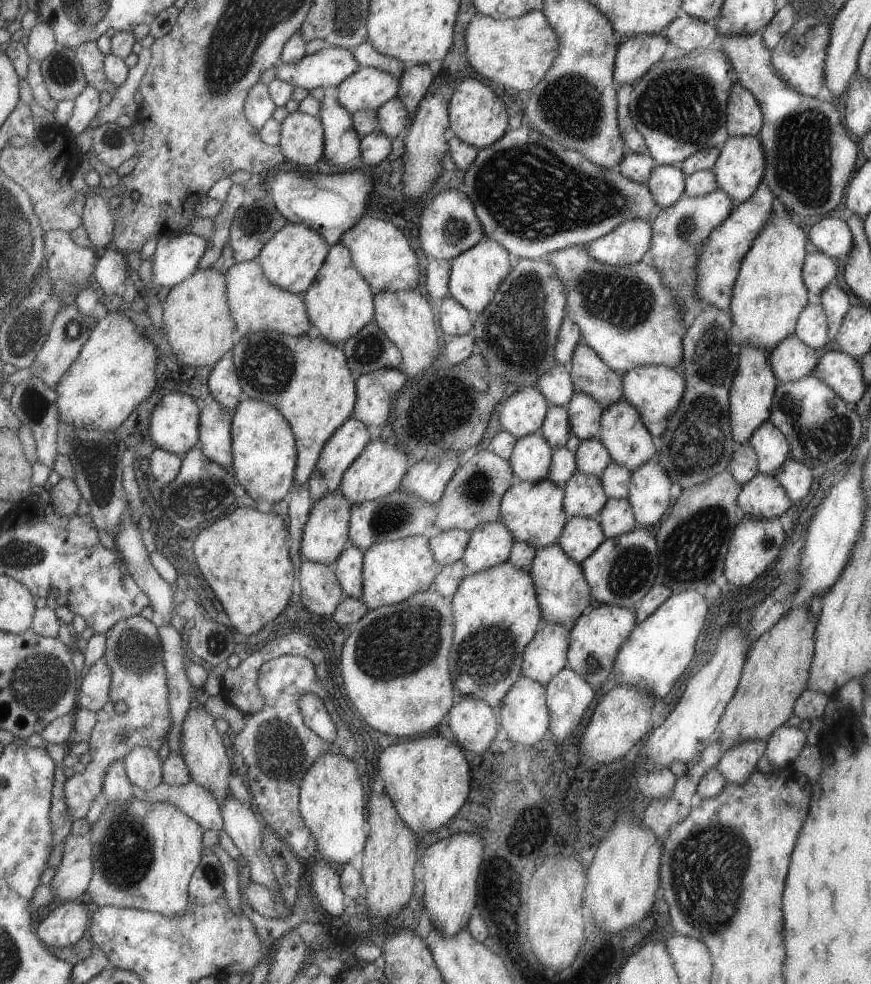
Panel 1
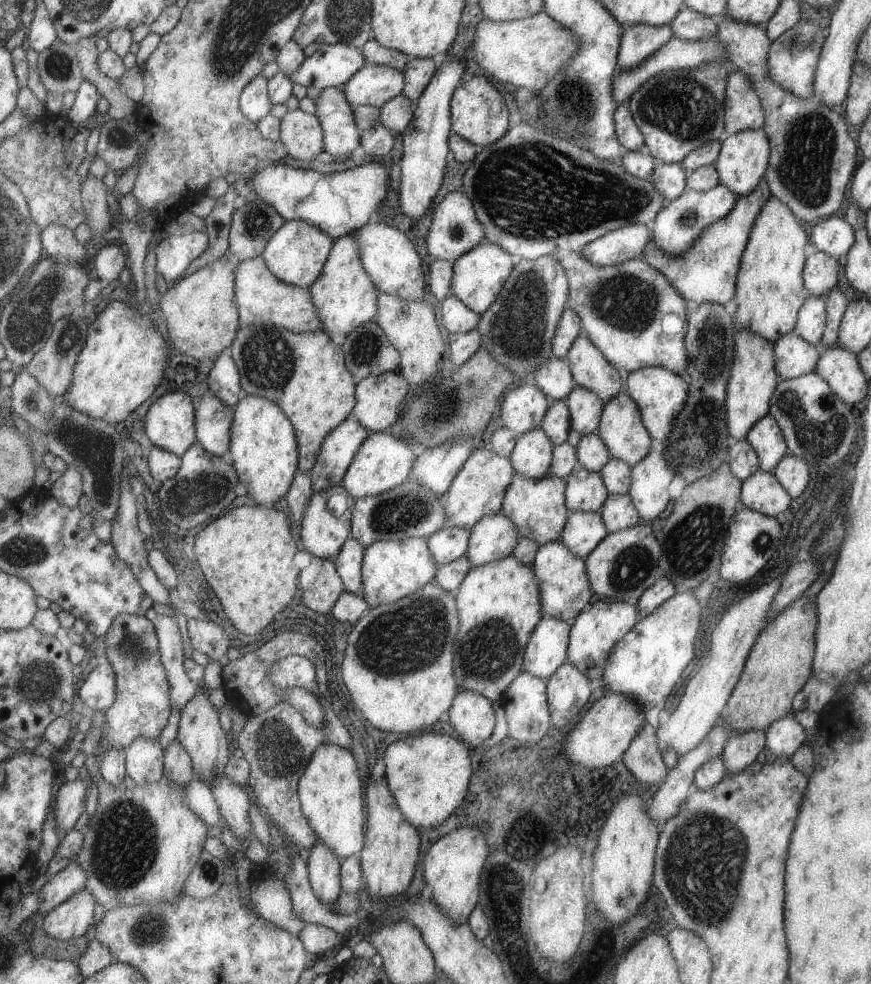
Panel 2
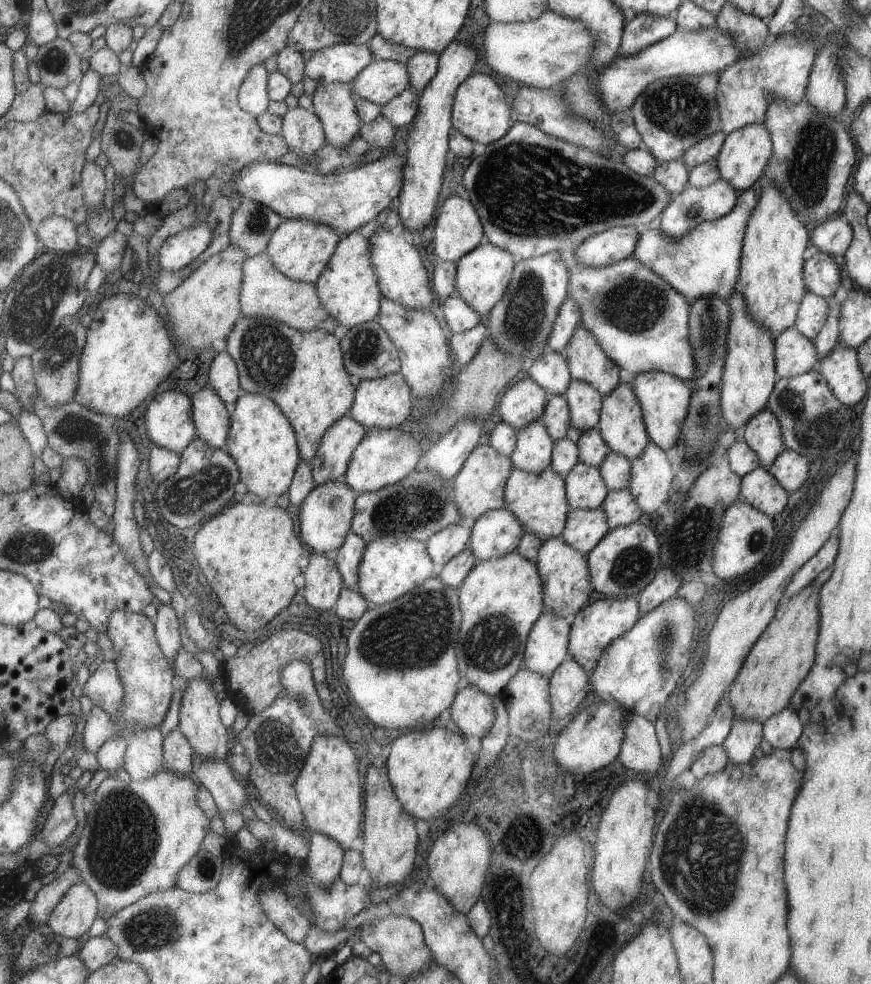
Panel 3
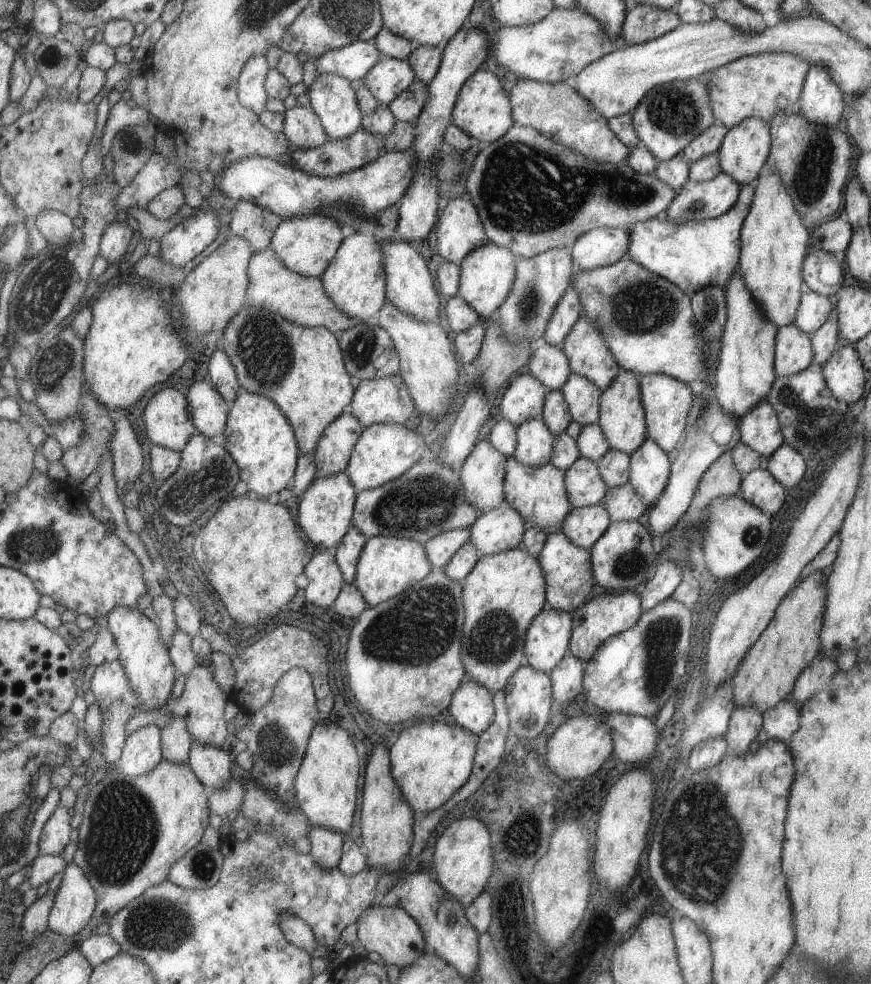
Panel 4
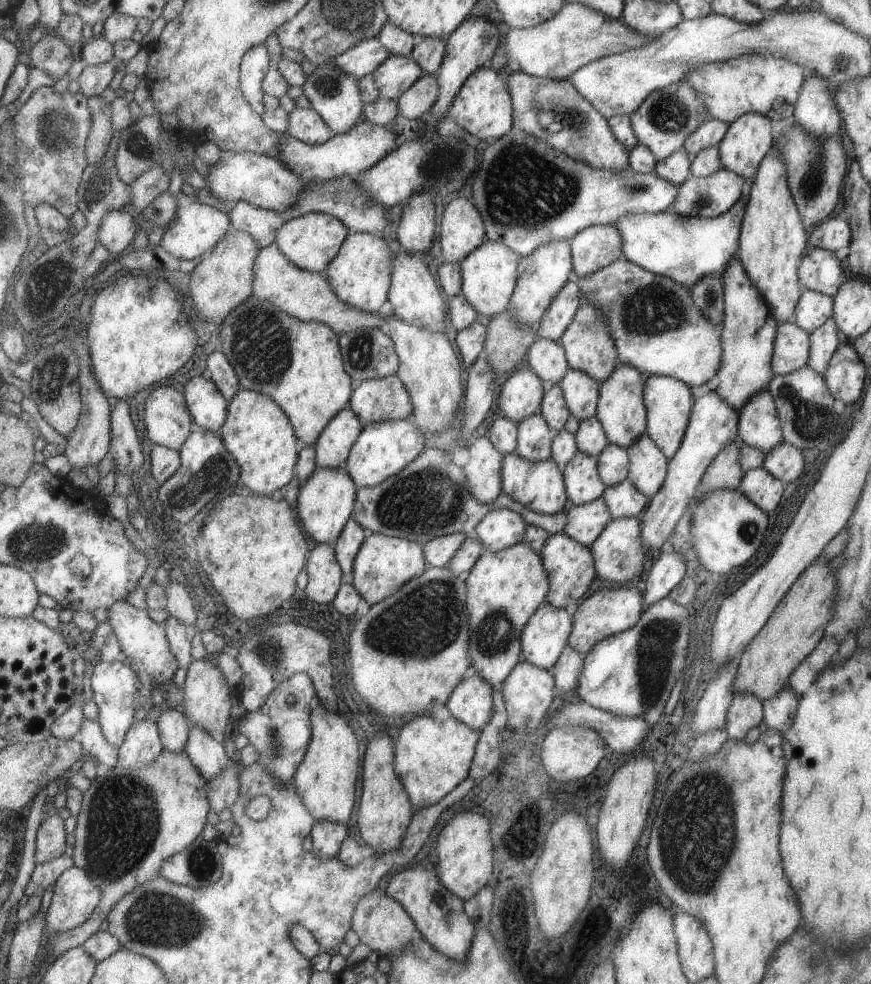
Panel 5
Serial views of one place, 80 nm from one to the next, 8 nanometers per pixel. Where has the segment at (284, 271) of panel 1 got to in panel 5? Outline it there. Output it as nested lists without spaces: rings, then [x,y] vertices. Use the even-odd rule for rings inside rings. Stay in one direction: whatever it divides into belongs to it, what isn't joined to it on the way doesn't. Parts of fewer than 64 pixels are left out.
[[[307,213],[285,221],[278,229],[274,243],[291,264],[300,269],[320,272],[322,275],[327,264],[337,254],[343,239],[349,234],[348,228],[327,213]]]

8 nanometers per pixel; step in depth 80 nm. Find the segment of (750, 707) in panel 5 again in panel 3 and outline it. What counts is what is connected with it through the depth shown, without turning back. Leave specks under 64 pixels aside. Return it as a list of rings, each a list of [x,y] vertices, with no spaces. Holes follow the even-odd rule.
[[[733,717],[730,731],[723,739],[728,762],[741,764],[747,762],[753,754],[753,749],[759,746],[762,737],[762,722],[755,719]]]

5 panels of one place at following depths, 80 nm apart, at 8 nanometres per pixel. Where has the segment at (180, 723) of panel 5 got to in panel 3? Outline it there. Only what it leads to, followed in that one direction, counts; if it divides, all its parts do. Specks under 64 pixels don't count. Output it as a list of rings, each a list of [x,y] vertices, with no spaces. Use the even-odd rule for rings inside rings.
[[[178,726],[162,736],[162,759],[165,768],[183,773],[191,777],[193,782],[197,782],[196,776],[192,773],[193,755],[194,750]]]

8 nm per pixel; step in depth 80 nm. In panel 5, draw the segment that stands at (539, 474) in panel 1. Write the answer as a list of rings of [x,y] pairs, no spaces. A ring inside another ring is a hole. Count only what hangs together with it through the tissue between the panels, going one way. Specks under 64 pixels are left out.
[[[533,413],[516,424],[515,452],[531,462],[550,458],[550,444],[555,431],[547,426],[543,415]]]

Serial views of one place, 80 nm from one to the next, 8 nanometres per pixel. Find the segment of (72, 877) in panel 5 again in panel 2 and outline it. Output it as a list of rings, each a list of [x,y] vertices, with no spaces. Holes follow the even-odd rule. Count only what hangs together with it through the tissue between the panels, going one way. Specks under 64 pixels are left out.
[[[87,889],[75,892],[47,913],[42,929],[51,938],[63,941],[89,935],[95,904],[94,896]]]

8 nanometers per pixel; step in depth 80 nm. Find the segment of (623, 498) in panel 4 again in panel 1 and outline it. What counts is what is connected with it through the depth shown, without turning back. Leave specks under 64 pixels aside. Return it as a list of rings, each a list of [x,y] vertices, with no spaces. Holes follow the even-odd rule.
[[[608,498],[597,513],[596,519],[605,538],[619,536],[637,527],[627,499]]]

